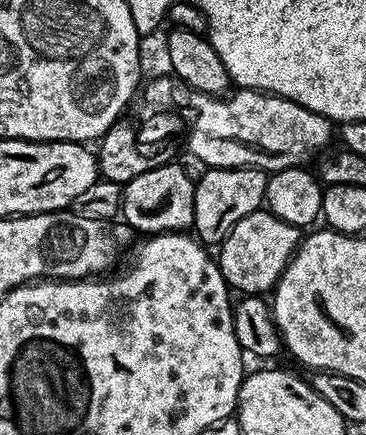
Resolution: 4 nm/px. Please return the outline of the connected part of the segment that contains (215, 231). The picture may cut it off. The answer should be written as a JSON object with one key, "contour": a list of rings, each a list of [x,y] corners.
{"contour":[[[210,168],[203,174],[204,177],[196,180],[192,228],[205,245],[218,246],[227,238],[230,230],[234,230],[234,226],[246,218],[246,214],[261,211],[269,173],[259,168]]]}

